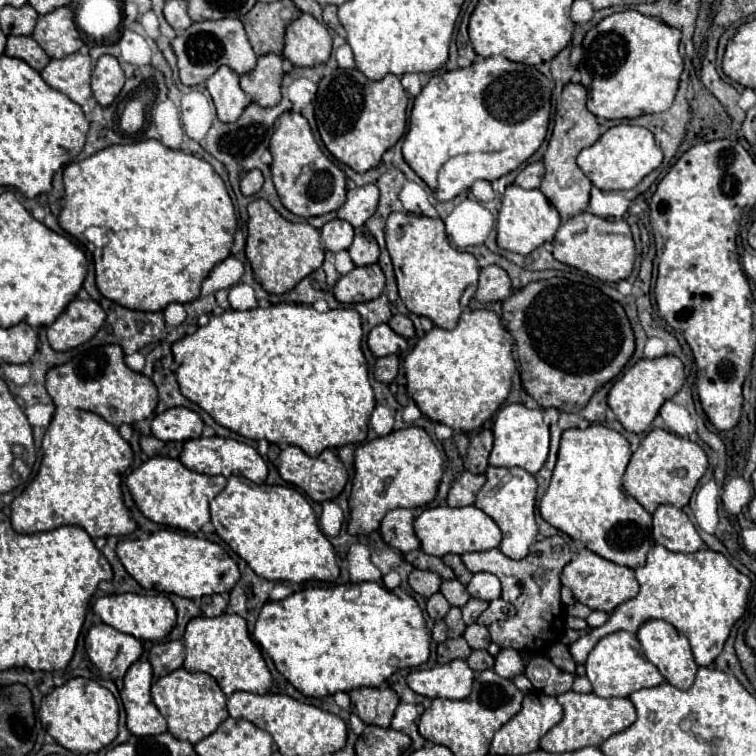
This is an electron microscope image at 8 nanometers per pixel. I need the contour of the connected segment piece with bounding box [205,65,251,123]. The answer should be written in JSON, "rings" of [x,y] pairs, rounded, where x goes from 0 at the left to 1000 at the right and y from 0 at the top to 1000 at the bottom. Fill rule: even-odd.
{"rings":[[[290,89],[271,110],[274,120],[279,123],[287,152],[298,163],[313,160],[313,155],[324,147],[324,142],[332,136],[324,120],[316,115],[316,99],[303,89]]]}

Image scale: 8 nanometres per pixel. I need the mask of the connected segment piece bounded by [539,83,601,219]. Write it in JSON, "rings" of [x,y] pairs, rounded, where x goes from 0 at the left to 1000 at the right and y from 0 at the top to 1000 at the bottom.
{"rings":[[[750,110],[745,115],[742,134],[734,144],[734,168],[726,187],[726,194],[721,200],[718,216],[721,216],[721,234],[716,242],[718,258],[737,274],[739,284],[745,290],[755,290],[766,282],[771,282],[779,271],[779,250],[782,239],[771,231],[771,226],[763,221],[761,210],[769,197],[784,192],[792,184],[792,163],[790,155],[776,144],[776,118],[769,110]]]}

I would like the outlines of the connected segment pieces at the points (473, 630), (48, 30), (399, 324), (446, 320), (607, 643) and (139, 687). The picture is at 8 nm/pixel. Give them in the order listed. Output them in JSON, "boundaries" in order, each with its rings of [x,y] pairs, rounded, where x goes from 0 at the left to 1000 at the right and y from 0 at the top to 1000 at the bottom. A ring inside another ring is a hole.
{"boundaries":[[[[626,824],[615,832],[612,837],[615,848],[620,851],[623,858],[644,858],[647,851],[649,851],[649,843],[647,843],[647,832],[642,827],[634,827],[634,824]]],[[[75,9],[54,20],[44,41],[44,52],[67,78],[81,78],[107,65],[110,52],[99,33],[99,20],[91,9]]],[[[520,417],[517,425],[515,425],[515,433],[528,440],[530,446],[541,448],[549,443],[549,435],[546,435],[546,425],[538,419],[538,417]]],[[[517,282],[509,298],[512,332],[517,337],[528,393],[536,406],[549,414],[567,419],[578,433],[599,435],[610,417],[610,393],[620,377],[631,374],[634,351],[623,335],[604,332],[594,324],[589,298],[583,290],[570,290],[544,282]]],[[[816,835],[800,840],[776,869],[776,896],[784,906],[784,917],[792,922],[832,922],[851,909],[869,909],[877,903],[872,885],[853,869],[840,837]]],[[[187,872],[171,882],[165,896],[155,901],[155,910],[165,943],[168,943],[168,962],[176,972],[208,972],[221,967],[221,954],[205,935],[200,925],[200,901],[202,888],[197,874]]]]}

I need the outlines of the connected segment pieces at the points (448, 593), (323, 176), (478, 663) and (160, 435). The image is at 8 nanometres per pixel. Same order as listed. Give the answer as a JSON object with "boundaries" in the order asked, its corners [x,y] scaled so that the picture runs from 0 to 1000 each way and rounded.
{"boundaries":[[[[594,766],[583,771],[583,784],[589,787],[589,792],[602,800],[602,803],[612,803],[620,795],[620,784],[615,779],[612,771],[607,771],[604,766]]],[[[380,147],[369,155],[366,171],[358,181],[356,200],[361,205],[358,229],[372,269],[390,284],[414,287],[414,284],[433,284],[446,279],[456,269],[459,247],[456,247],[456,229],[443,218],[419,192],[414,173],[406,157],[398,149]]],[[[626,861],[626,864],[620,866],[618,877],[620,877],[620,882],[623,882],[626,888],[642,888],[642,885],[649,885],[649,882],[652,882],[655,872],[652,872],[644,861]]],[[[229,538],[200,557],[200,570],[213,583],[247,583],[266,578],[269,557],[247,538]]]]}

